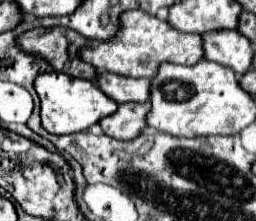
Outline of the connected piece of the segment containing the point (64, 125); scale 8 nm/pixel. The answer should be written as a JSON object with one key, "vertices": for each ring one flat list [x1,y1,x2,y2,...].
{"vertices":[[50,71,42,73,36,79,36,93,40,97,40,117,42,117,42,127,52,133,52,135,68,135,68,133,80,133,98,123,100,119,116,113,118,105,112,101,108,95,100,91,98,85,86,79,74,79,66,73]]}

